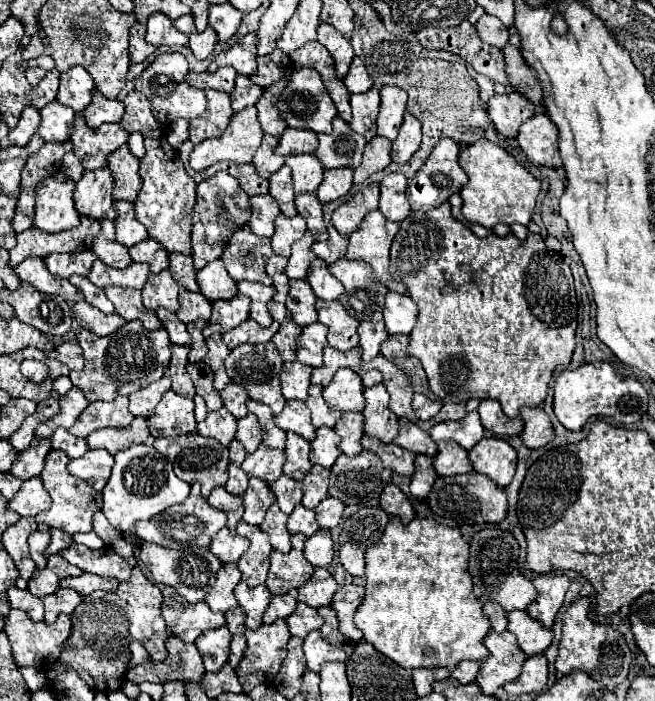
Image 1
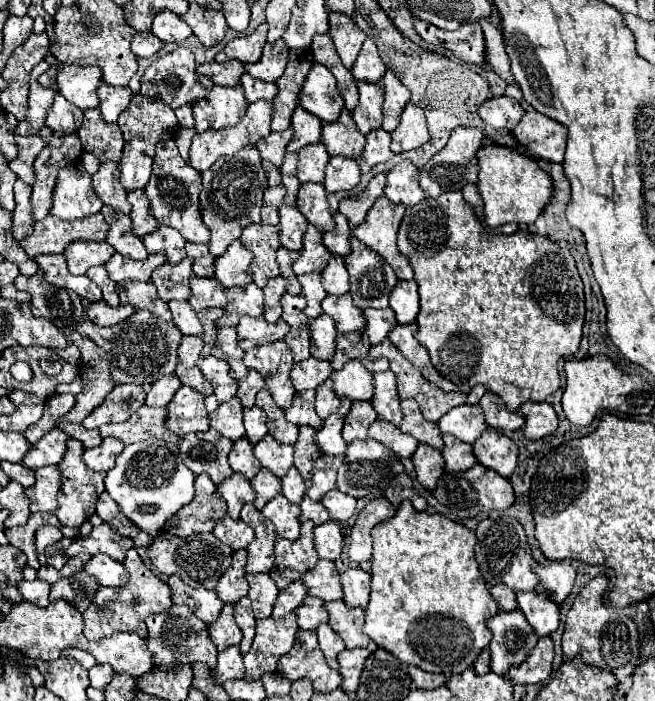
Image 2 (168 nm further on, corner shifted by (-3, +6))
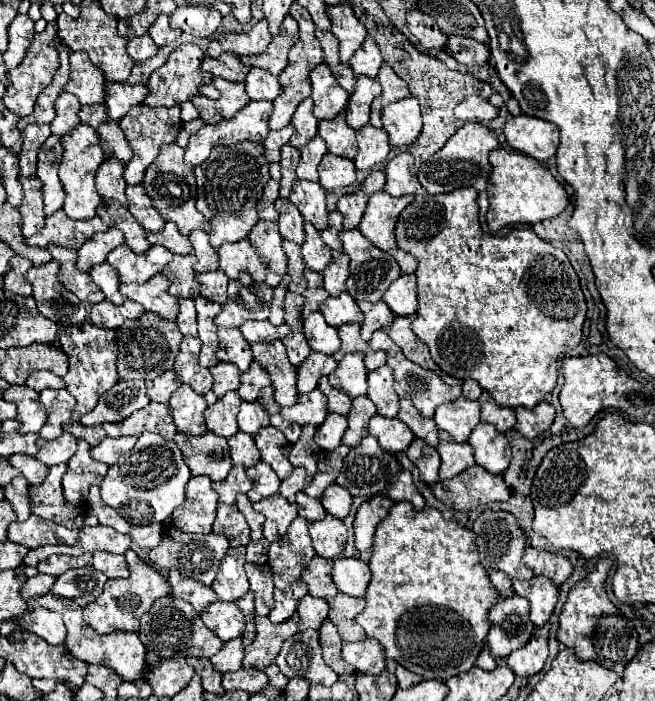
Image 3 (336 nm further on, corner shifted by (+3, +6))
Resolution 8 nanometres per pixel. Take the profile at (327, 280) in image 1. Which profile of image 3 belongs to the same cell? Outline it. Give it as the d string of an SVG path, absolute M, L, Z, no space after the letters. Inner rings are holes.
M335 253L331 265L323 271L325 289L331 297L339 297L345 291L345 281L349 277L349 257L345 253Z

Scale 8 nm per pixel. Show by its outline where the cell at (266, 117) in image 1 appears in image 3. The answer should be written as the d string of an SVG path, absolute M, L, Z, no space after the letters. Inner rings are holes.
M295 1L295 3L291 5L291 11L289 11L289 13L293 15L295 21L299 21L299 33L301 33L301 37L299 37L297 45L295 45L295 47L291 49L291 53L289 53L289 65L287 65L287 67L283 69L283 73L279 75L283 93L281 93L281 97L277 97L277 99L273 101L275 107L273 107L273 113L271 113L271 117L269 117L269 127L271 127L271 129L283 129L283 127L287 127L287 125L291 123L291 117L293 117L297 105L299 105L307 95L311 95L311 79L309 79L311 69L315 69L319 63L323 63L323 49L321 49L317 37L313 35L315 23L311 21L307 9L303 9L303 7Z

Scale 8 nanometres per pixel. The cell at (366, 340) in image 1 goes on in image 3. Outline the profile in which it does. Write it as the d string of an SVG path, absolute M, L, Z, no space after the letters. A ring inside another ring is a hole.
M359 301L359 307L365 315L363 323L361 323L361 337L363 341L369 341L371 335L377 331L377 329L383 329L385 325L389 325L395 315L391 313L391 309L387 307L385 301L379 301L379 303L369 303L369 301Z

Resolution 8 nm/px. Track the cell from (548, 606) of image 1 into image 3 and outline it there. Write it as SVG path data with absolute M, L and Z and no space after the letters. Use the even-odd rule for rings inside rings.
M527 547L523 555L523 563L535 573L535 575L547 575L553 579L555 585L561 585L573 571L571 561L555 551L545 551L537 547Z

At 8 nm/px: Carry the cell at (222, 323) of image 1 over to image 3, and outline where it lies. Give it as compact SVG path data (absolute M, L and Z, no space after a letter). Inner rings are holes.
M241 273L235 281L229 281L229 299L223 305L223 311L215 317L215 325L217 327L241 327L247 319L267 319L269 309L271 309L271 299L273 299L273 287L263 283L263 291L261 291L261 283L251 281L249 273Z

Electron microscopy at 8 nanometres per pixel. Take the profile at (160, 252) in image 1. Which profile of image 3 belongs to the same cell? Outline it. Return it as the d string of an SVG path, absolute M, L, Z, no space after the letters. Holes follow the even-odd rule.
M165 223L165 229L159 233L149 233L147 235L151 245L165 245L169 251L177 255L187 255L191 253L191 241L187 241L187 235L179 233L175 223Z

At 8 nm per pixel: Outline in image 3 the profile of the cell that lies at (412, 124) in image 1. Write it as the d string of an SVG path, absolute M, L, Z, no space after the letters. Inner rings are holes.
M411 95L407 99L387 105L381 113L381 121L393 147L411 145L421 133L419 101Z

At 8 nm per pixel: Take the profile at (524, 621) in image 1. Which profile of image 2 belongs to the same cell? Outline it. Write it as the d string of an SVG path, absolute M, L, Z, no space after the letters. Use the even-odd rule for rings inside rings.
M519 591L517 593L519 609L523 611L525 619L537 633L537 637L549 637L559 627L559 607L547 599L545 595L539 595L535 591Z

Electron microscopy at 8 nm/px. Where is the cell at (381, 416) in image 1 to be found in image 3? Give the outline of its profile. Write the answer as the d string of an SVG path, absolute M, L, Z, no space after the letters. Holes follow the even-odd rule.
M383 365L369 373L369 399L377 405L377 413L383 417L397 417L399 397L393 389L391 367Z

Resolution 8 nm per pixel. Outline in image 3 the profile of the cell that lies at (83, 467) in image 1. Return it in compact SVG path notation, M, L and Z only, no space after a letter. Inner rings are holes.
M117 437L117 439L103 439L99 445L91 447L91 457L97 461L103 461L107 465L115 465L115 461L125 453L131 451L137 437Z

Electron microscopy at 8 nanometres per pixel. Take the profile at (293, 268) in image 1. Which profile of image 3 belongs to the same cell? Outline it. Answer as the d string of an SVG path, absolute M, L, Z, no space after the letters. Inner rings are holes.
M305 223L305 235L307 235L307 239L305 239L303 247L301 247L303 261L305 261L305 265L307 265L309 269L321 273L321 271L331 263L333 253L331 253L331 249L323 243L319 231L317 231L311 223Z

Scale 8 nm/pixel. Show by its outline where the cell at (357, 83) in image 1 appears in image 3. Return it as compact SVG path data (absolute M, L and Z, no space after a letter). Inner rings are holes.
M367 35L363 45L357 49L357 53L349 61L355 75L367 75L371 79L377 77L381 63L383 63L383 57L381 57L379 47L377 47L377 43L373 41L371 35Z

